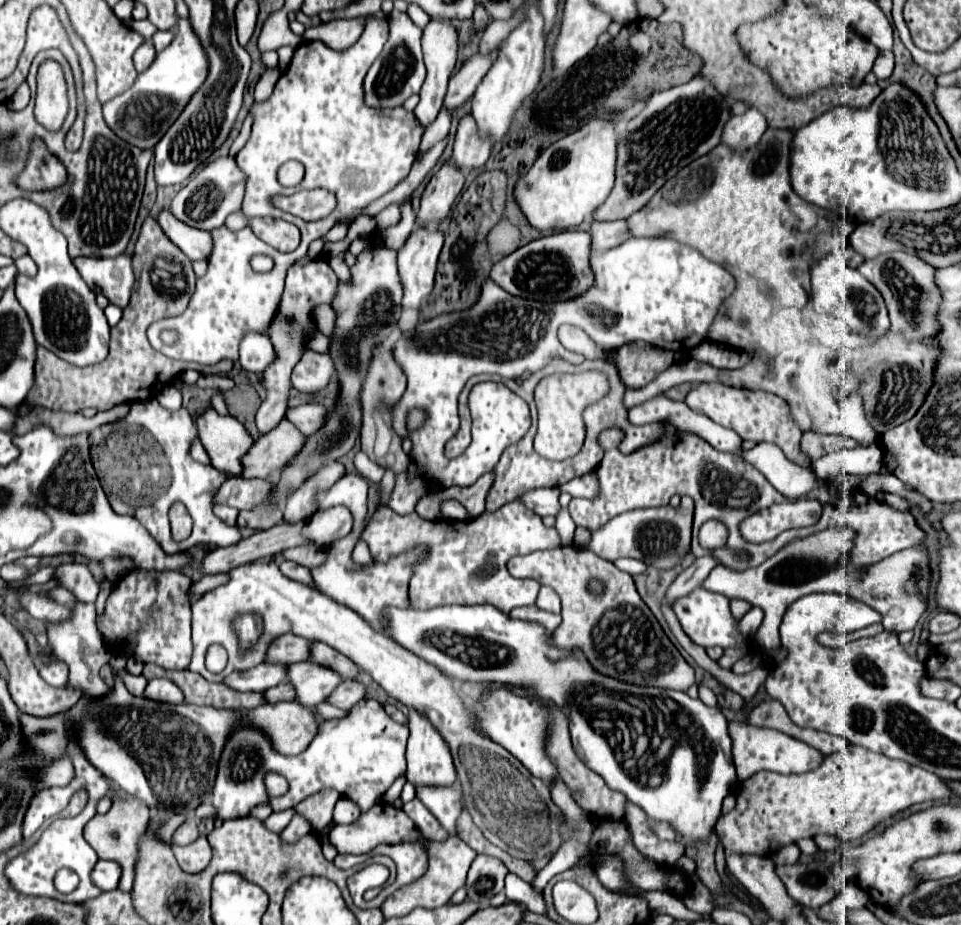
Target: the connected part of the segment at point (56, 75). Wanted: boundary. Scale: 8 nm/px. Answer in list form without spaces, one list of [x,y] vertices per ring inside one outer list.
[[[45,61],[39,67],[37,75],[37,103],[35,117],[37,121],[55,131],[67,117],[67,87],[63,81],[63,71],[55,61]]]

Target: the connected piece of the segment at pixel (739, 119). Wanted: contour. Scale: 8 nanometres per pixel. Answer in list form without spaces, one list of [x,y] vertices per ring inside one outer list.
[[[747,109],[743,115],[735,115],[725,123],[725,133],[721,135],[721,145],[735,151],[745,151],[757,145],[767,129],[767,121],[757,109]]]

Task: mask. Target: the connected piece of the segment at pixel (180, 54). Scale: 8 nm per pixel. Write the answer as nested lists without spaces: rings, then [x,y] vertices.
[[[177,19],[177,31],[169,47],[157,53],[153,65],[145,69],[145,73],[137,75],[137,81],[125,93],[113,97],[103,105],[103,117],[109,129],[121,137],[123,141],[139,147],[139,149],[153,149],[157,141],[165,135],[171,123],[179,117],[187,101],[193,93],[203,85],[209,73],[209,63],[203,53],[203,47],[193,33],[187,19]]]

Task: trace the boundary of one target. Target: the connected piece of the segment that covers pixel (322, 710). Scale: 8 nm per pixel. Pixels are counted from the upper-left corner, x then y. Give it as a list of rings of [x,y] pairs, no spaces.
[[[320,703],[314,708],[317,716],[321,719],[330,719],[330,718],[341,718],[347,715],[347,711],[341,710],[339,708],[334,708],[334,706],[328,703]]]

